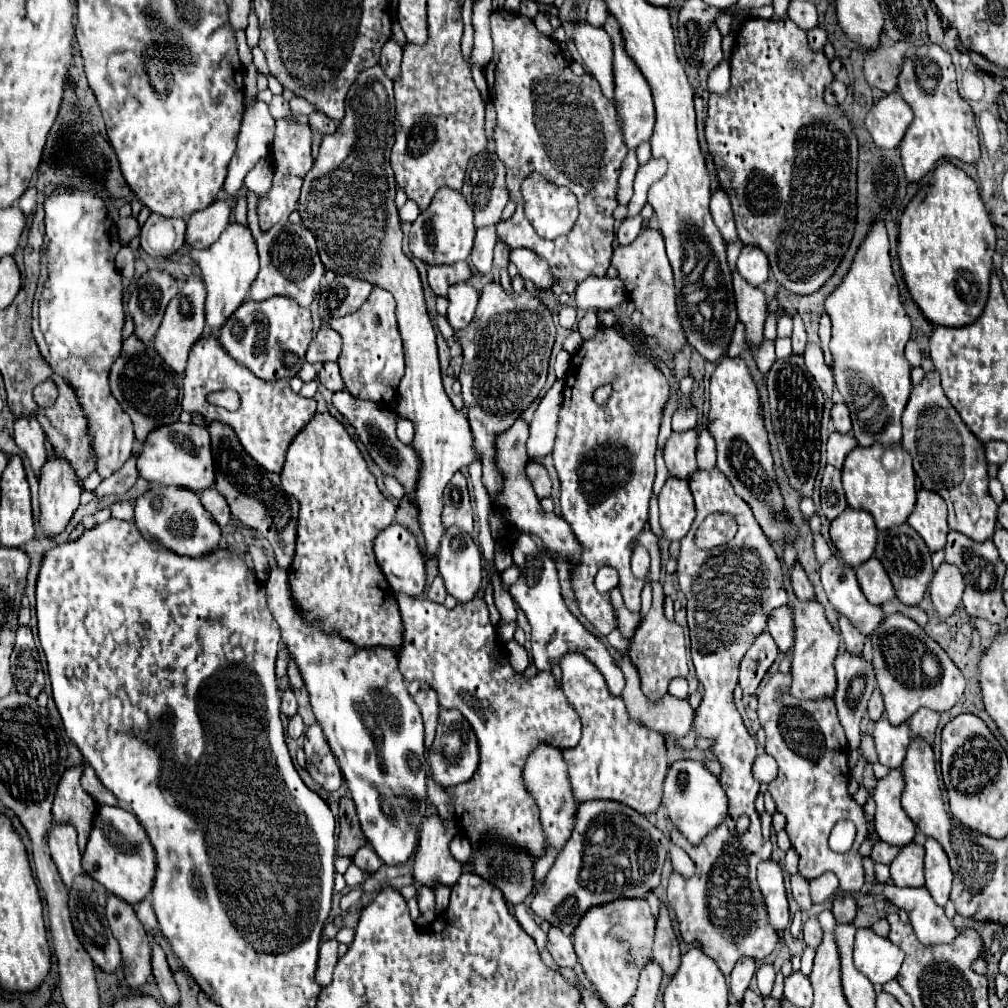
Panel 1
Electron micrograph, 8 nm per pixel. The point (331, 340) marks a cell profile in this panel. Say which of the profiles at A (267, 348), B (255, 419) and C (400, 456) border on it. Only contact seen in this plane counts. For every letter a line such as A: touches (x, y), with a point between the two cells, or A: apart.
A: touches (307, 348)
B: apart
C: apart

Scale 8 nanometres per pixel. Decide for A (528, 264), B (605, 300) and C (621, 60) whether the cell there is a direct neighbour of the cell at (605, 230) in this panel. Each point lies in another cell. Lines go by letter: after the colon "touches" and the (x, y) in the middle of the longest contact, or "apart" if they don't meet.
A: touches (538, 256)
B: touches (589, 276)
C: touches (620, 123)

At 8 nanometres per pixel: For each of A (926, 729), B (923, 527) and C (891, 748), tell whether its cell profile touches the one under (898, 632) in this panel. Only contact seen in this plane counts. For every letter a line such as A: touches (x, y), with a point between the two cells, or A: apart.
A: touches (926, 708)
B: apart
C: touches (894, 724)

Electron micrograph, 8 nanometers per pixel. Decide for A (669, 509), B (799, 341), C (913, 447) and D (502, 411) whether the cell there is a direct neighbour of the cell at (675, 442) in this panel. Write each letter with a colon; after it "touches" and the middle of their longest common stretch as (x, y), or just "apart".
A: touches (678, 477)
B: apart
C: apart
D: apart

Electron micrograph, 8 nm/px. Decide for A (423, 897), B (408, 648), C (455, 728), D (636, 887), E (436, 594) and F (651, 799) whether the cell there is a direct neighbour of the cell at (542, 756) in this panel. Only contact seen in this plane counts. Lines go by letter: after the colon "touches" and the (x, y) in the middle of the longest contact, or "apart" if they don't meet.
A: apart
B: touches (534, 799)
C: apart
D: touches (562, 847)
E: apart
F: touches (569, 777)

